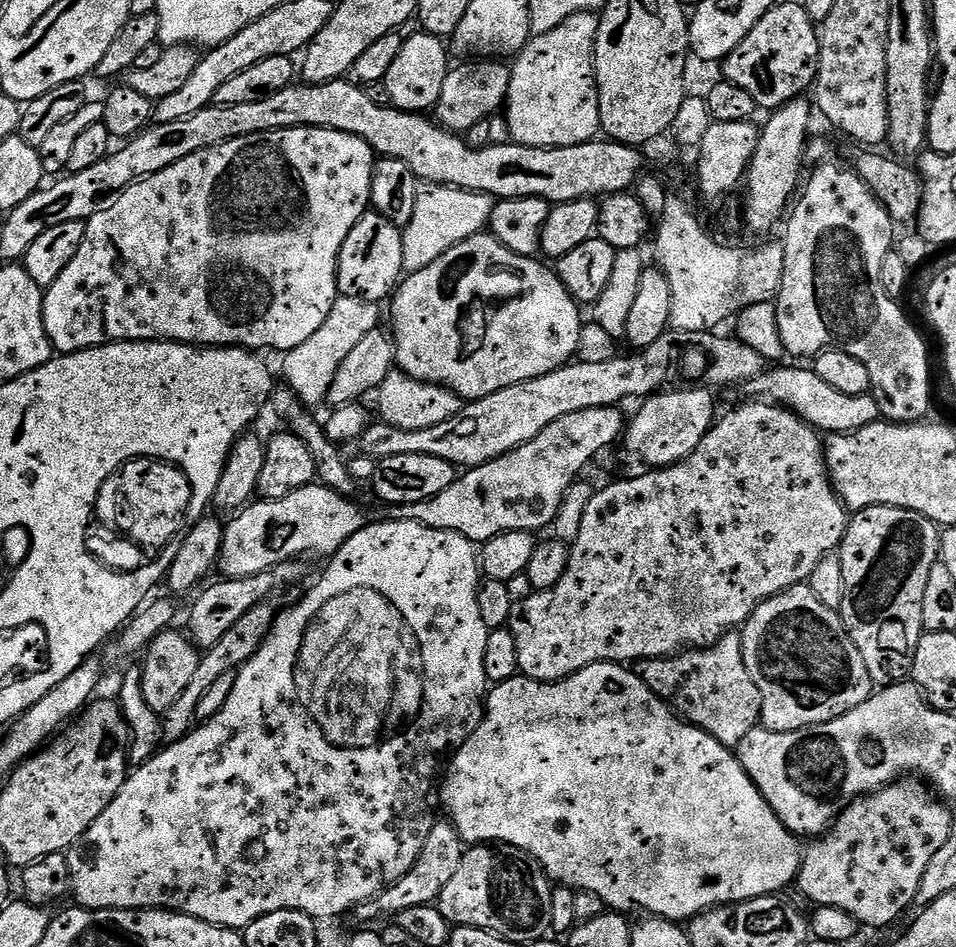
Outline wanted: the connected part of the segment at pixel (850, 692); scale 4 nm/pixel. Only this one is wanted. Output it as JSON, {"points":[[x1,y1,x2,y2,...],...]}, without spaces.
{"points":[[807,583,795,584,793,588,763,600,752,611,751,618,742,628,744,661,755,675,760,691,763,727,771,732,796,732,799,728,812,728,854,710,872,695,874,685,870,670,852,640,845,617,840,615,837,609,823,604]]}

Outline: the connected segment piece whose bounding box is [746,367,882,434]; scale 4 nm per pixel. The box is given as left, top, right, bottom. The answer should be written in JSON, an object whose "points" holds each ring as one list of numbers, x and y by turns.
{"points":[[811,367,808,368,776,368,765,371,757,380,746,385,749,397,763,398,765,401,790,408,796,415,806,421,811,428,821,434,843,434,857,432,866,426,877,423,881,419,880,401,875,395,847,396,834,390,834,386,822,382]]}

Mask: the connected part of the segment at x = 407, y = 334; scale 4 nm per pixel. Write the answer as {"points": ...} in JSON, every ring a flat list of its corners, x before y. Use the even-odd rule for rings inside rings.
{"points":[[483,230,476,236,462,241,453,246,448,252,442,254,436,262,426,266,421,272,412,275,405,275,402,283,395,293,392,304,392,324,394,329,394,339,396,343,396,361,399,371,404,375,421,380,424,384,437,384,440,388,448,388,455,396,459,396,461,401,475,402,494,394,498,390,506,390,508,386,530,382,534,378,542,378,551,372,557,372,569,363,579,353,580,340,584,335,586,327,585,321,580,321,581,305,577,304,575,298,568,292,568,288,560,280,555,271,552,272,544,264,539,264,539,259,531,256,519,256,514,254,498,238,492,235,491,231]]}

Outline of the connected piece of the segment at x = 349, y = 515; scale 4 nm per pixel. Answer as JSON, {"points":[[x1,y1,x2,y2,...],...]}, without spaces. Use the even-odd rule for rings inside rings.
{"points":[[313,482,304,488,294,490,290,495,278,500,258,500,246,506,231,523,225,525,223,546,220,551,218,566,227,579,253,577,254,574,268,572,286,561,305,558,313,552,316,556,331,558,339,548,358,530,362,530,366,523,364,512,354,501,343,492,336,492,333,488,326,488,319,482]]}

